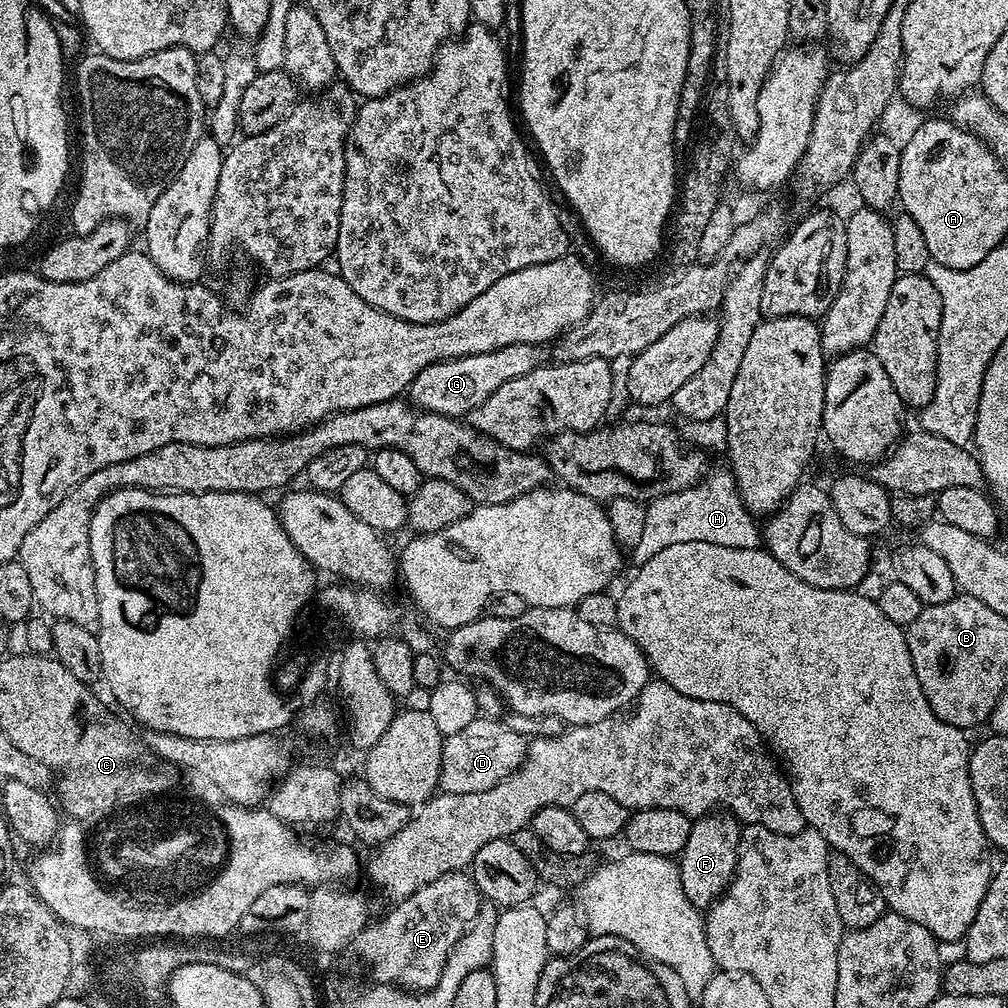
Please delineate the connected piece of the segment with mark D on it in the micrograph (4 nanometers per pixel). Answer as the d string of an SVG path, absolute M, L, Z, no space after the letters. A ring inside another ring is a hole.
M477 718L457 733L450 734L444 741L440 792L454 794L478 794L498 786L510 774L524 765L528 757L529 741L525 735L512 728L511 723L500 718Z

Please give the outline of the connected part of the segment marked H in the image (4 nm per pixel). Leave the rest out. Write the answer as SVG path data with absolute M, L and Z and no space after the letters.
M711 469L703 480L686 490L662 495L646 506L646 523L638 546L631 549L633 565L650 562L655 554L681 542L711 542L732 549L756 549L763 545L763 533L757 521L741 502L736 480L729 469Z

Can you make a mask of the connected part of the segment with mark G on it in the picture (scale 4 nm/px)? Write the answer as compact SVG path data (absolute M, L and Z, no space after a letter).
M511 344L502 346L493 352L459 356L457 360L437 360L435 364L426 366L413 378L406 392L411 403L422 412L433 412L439 416L453 418L467 417L478 406L498 390L498 386L506 386L514 378L522 378L541 367L539 344Z

